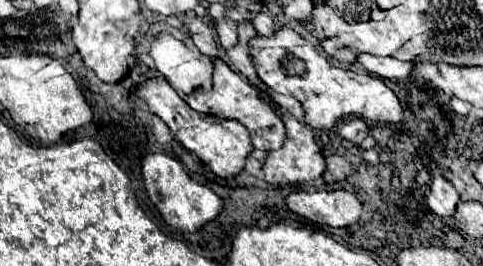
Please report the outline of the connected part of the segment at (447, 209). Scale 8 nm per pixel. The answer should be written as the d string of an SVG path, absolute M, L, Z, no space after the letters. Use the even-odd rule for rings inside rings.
M442 175L434 177L430 185L430 195L428 195L428 207L440 215L440 217L450 217L460 201L458 191L450 181L446 181Z

